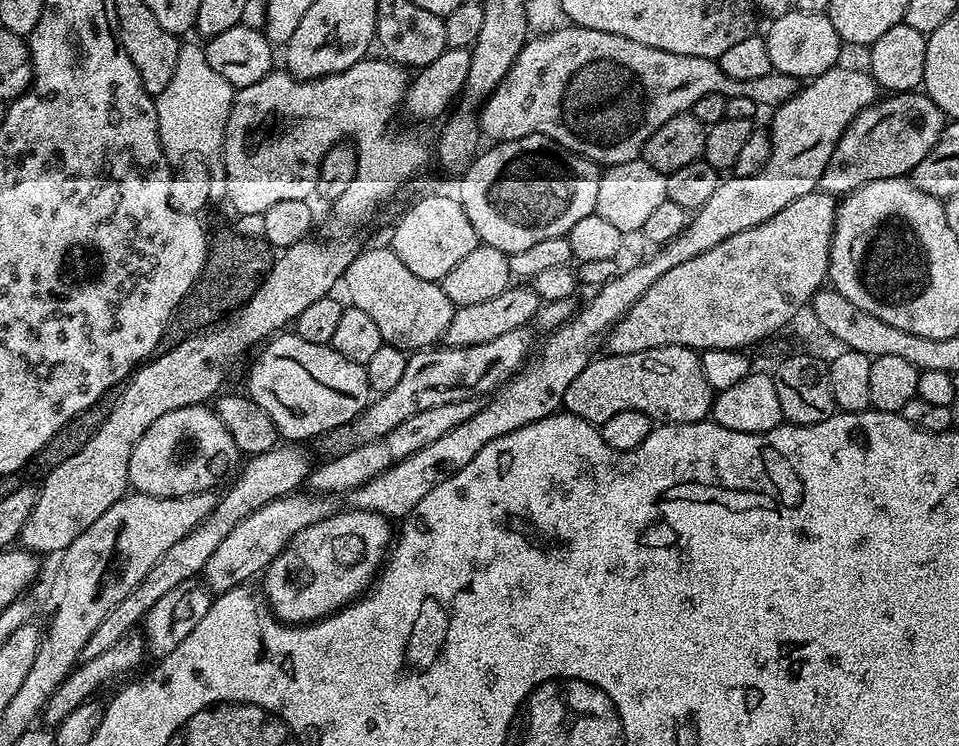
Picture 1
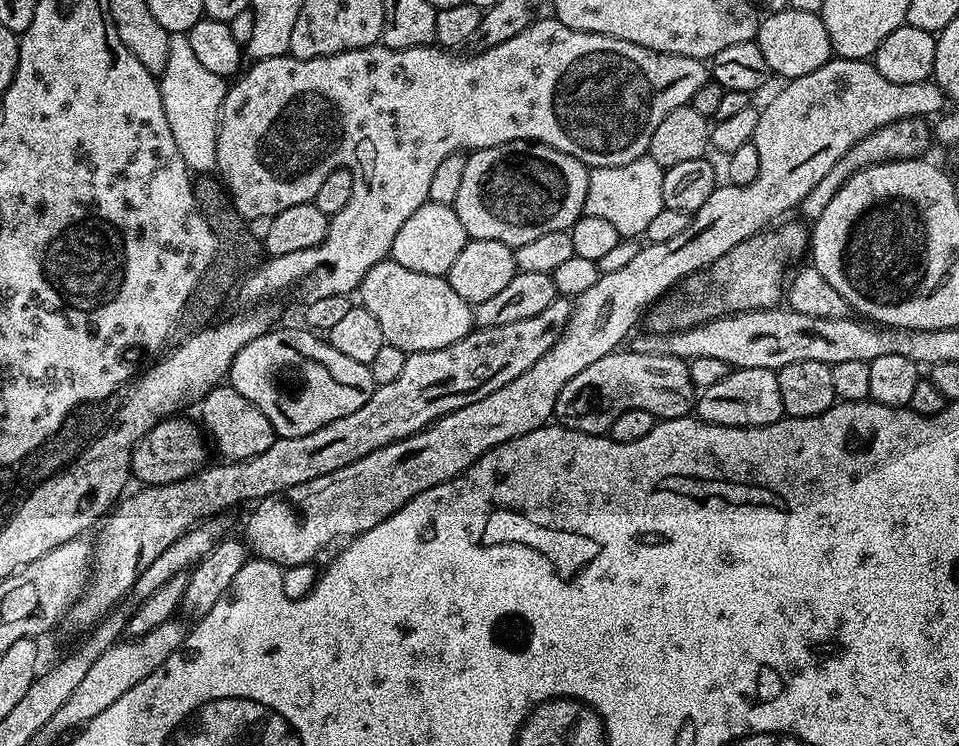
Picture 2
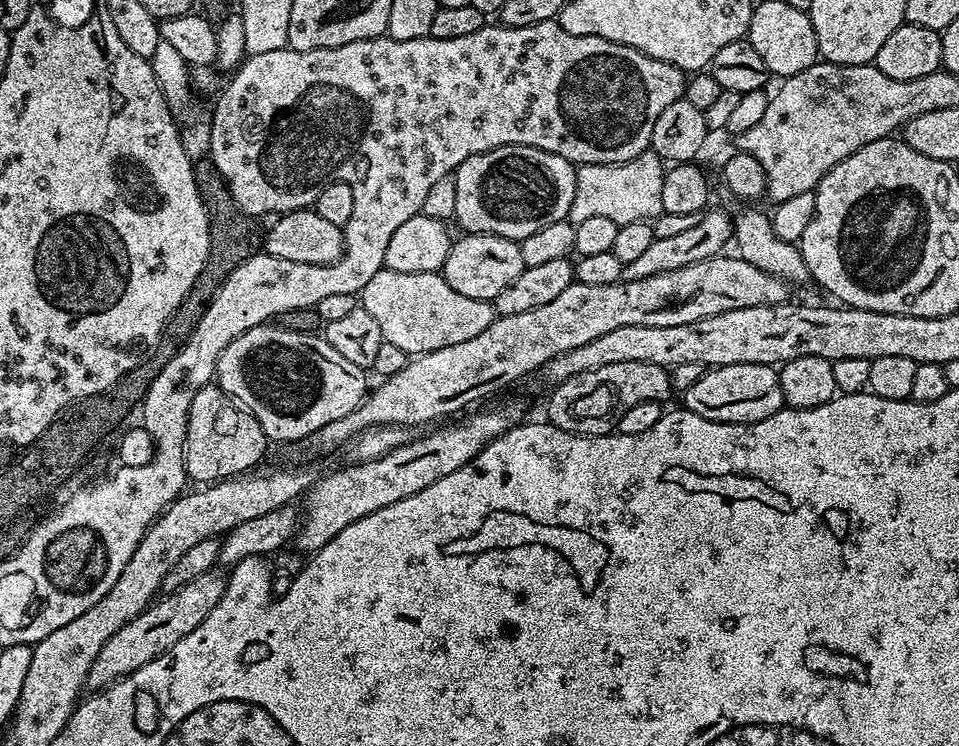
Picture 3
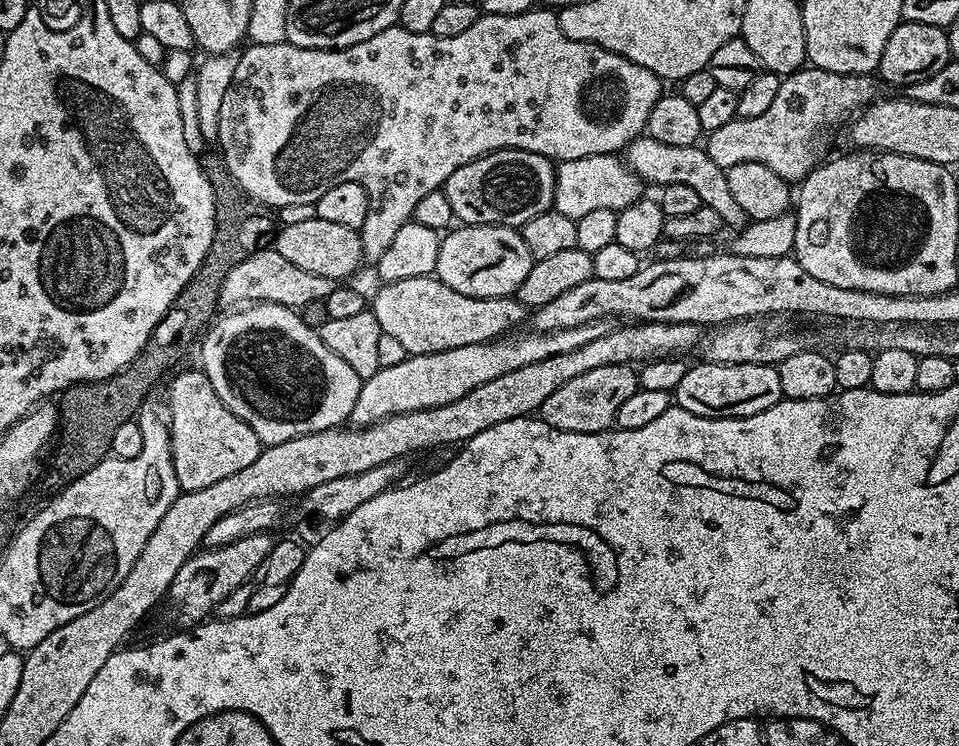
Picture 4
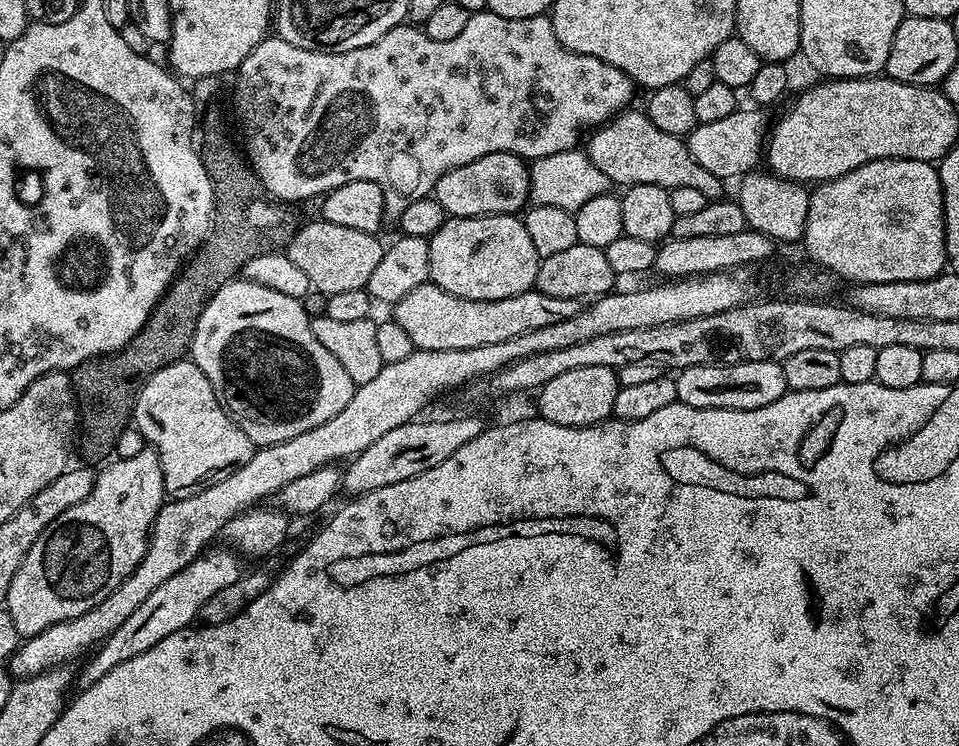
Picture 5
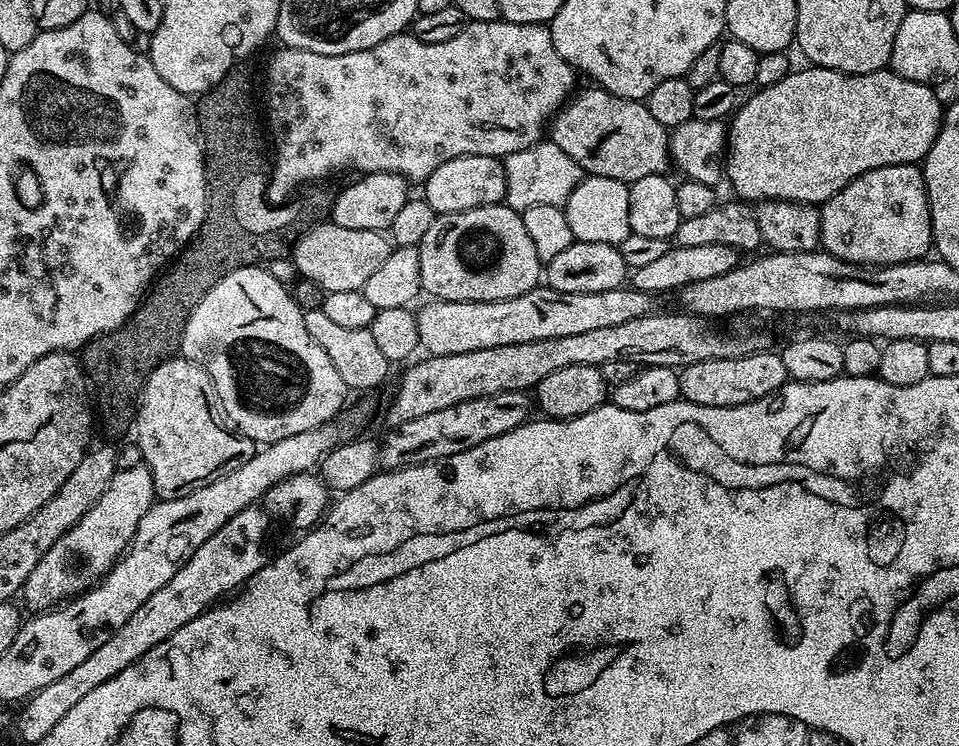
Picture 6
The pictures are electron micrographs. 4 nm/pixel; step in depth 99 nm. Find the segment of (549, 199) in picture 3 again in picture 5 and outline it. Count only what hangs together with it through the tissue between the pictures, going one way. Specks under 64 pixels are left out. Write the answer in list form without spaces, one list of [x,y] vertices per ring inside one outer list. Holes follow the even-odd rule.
[[[512,152],[486,154],[486,158],[474,158],[474,162],[442,174],[434,198],[448,216],[511,216],[529,203],[528,169],[526,161]]]

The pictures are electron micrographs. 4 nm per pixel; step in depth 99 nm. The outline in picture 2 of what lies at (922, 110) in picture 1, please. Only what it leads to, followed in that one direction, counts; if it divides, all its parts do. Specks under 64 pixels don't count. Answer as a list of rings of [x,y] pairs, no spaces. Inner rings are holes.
[[[918,116],[902,118],[890,126],[882,126],[878,130],[874,130],[869,136],[862,137],[850,150],[846,150],[844,157],[838,162],[834,162],[834,166],[830,166],[826,178],[822,178],[822,182],[818,182],[818,186],[814,186],[814,190],[810,190],[810,194],[806,194],[806,198],[798,209],[799,215],[804,215],[805,221],[816,221],[822,214],[822,210],[826,210],[826,202],[830,202],[830,198],[834,198],[834,194],[838,194],[840,187],[860,168],[871,164],[881,164],[884,160],[915,160],[923,157],[927,153],[924,151],[927,150],[928,143],[931,145],[933,140],[934,132],[929,121]]]

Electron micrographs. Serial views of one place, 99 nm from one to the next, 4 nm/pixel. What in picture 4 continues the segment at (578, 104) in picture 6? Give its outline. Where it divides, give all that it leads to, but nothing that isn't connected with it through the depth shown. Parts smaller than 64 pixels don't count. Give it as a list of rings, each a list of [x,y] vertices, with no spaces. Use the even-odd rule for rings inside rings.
[[[642,134],[638,139],[632,140],[624,152],[624,161],[628,168],[634,170],[641,181],[658,186],[684,185],[691,186],[697,191],[701,204],[708,205],[717,211],[725,227],[732,230],[743,228],[748,219],[742,206],[731,195],[730,186],[727,185],[726,170],[715,161],[717,160],[707,149],[701,145],[671,146],[657,139]]]

